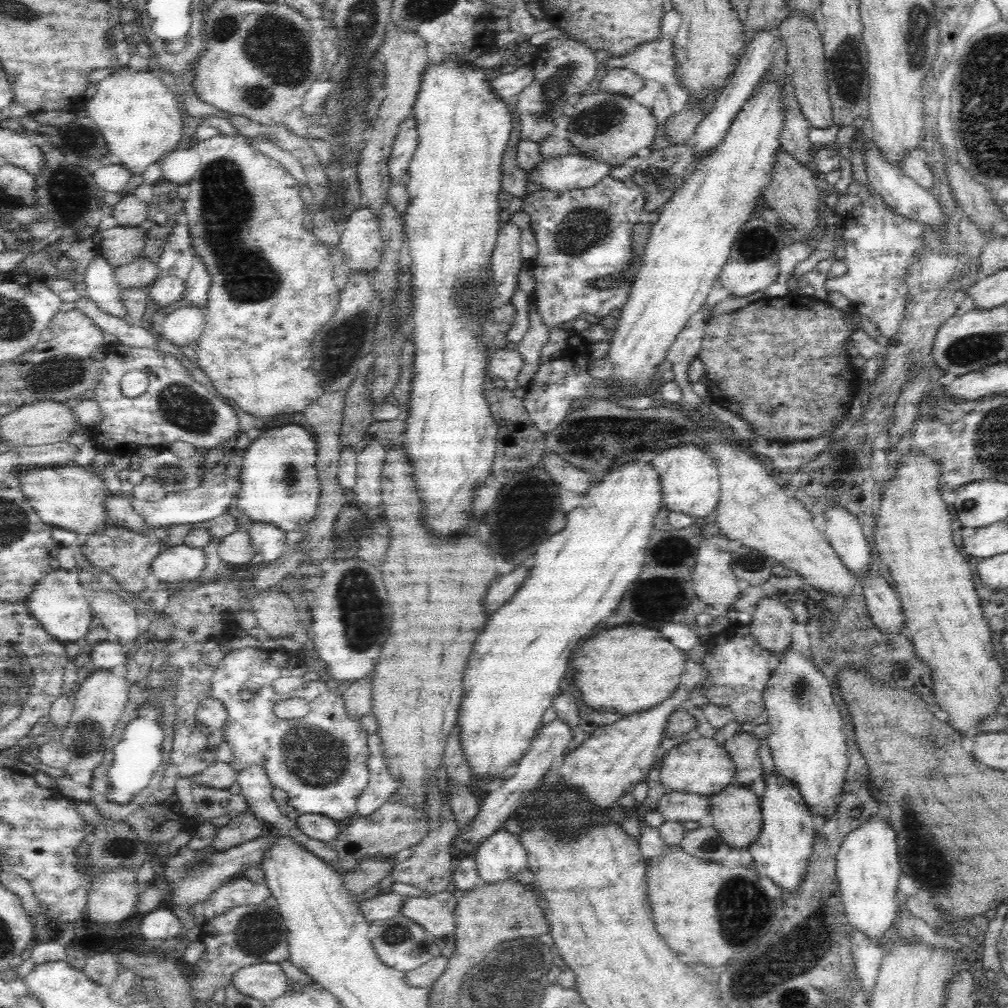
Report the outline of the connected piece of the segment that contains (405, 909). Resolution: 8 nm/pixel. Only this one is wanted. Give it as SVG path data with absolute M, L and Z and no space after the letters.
M447 890L430 896L409 896L399 908L402 916L419 924L435 938L442 956L447 960L454 952L455 910L458 900Z

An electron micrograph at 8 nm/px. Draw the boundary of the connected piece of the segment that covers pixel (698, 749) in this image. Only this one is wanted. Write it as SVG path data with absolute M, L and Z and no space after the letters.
M687 738L678 746L663 753L660 758L660 782L667 792L687 792L711 797L736 783L736 769L729 752L718 740L711 738Z

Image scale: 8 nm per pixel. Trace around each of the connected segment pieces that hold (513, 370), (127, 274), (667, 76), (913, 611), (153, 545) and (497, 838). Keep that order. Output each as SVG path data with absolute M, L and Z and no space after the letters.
M511 345L505 349L492 350L487 367L487 375L491 380L500 379L514 385L523 366L523 357Z
M142 255L130 264L115 267L114 276L120 291L126 288L148 289L156 280L159 271L156 264Z
M661 37L640 44L624 56L610 56L606 64L608 70L627 68L640 77L645 76L660 82L667 91L672 112L677 113L685 107L688 92L676 77L676 59L672 42L673 39Z
M904 454L904 456L900 458L898 464L898 471L894 475L890 475L889 480L884 482L884 486L882 486L882 496L880 496L880 502L878 502L877 510L874 512L876 520L876 526L874 526L875 545L881 561L888 567L892 575L894 589L903 608L904 623L912 636L912 648L916 655L922 659L922 662L926 664L926 667L930 669L932 685L934 685L934 695L936 695L936 704L947 712L948 724L952 724L952 727L962 734L962 736L976 736L978 734L975 729L975 724L982 722L984 716L995 716L998 714L997 710L998 706L1001 704L1001 698L996 691L996 687L1003 686L1004 673L1002 665L999 663L999 660L996 659L993 651L991 630L989 629L986 619L984 619L983 611L979 603L979 596L976 591L976 585L973 581L973 566L969 565L968 560L960 554L960 551L958 551L958 548L954 545L954 541L952 540L952 521L955 518L952 508L944 503L939 491L940 464L937 464L937 462L929 456L919 456L919 454Z
M106 525L104 530L89 534L81 549L84 558L96 570L110 574L122 590L130 594L138 594L146 588L144 578L151 571L151 562L159 555L160 538L151 533L139 533L116 525Z
M506 826L492 834L474 856L480 883L502 883L526 868L526 850Z

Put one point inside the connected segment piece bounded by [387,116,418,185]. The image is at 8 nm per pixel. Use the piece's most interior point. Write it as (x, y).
(406, 141)

